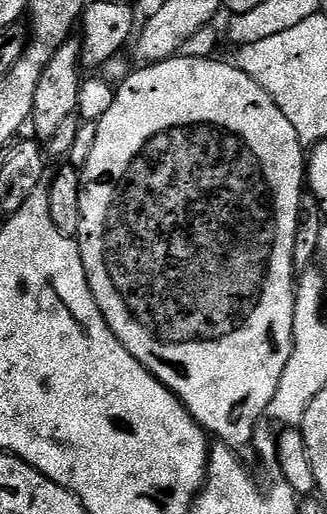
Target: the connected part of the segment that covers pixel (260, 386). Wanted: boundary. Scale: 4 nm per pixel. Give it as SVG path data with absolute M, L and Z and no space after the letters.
M172 57L170 59L162 59L159 63L143 65L138 69L132 70L127 78L118 84L113 105L109 105L107 112L97 121L93 149L89 149L89 157L81 169L81 178L83 180L83 188L81 189L81 225L79 226L77 242L81 253L81 261L85 265L89 289L93 293L93 297L97 301L97 305L109 325L109 329L117 337L117 341L121 341L121 345L125 345L125 349L129 349L129 353L133 353L133 357L149 374L157 377L157 381L164 383L177 396L183 406L186 407L188 413L207 432L208 436L215 438L216 435L219 438L216 440L220 444L232 449L240 449L239 447L250 448L252 446L255 433L261 427L259 418L264 418L267 415L267 406L273 401L273 393L277 393L277 385L281 385L281 373L285 373L285 365L289 365L289 353L293 349L293 317L295 316L295 288L297 286L297 272L293 265L293 245L297 237L301 197L305 194L305 145L297 137L297 129L293 129L293 125L289 125L289 120L286 119L285 113L281 113L281 109L277 109L277 105L269 97L269 93L265 93L265 89L261 89L261 85L257 85L257 81L250 79L238 65L231 64L230 67L227 63L218 63L216 59L215 57Z

